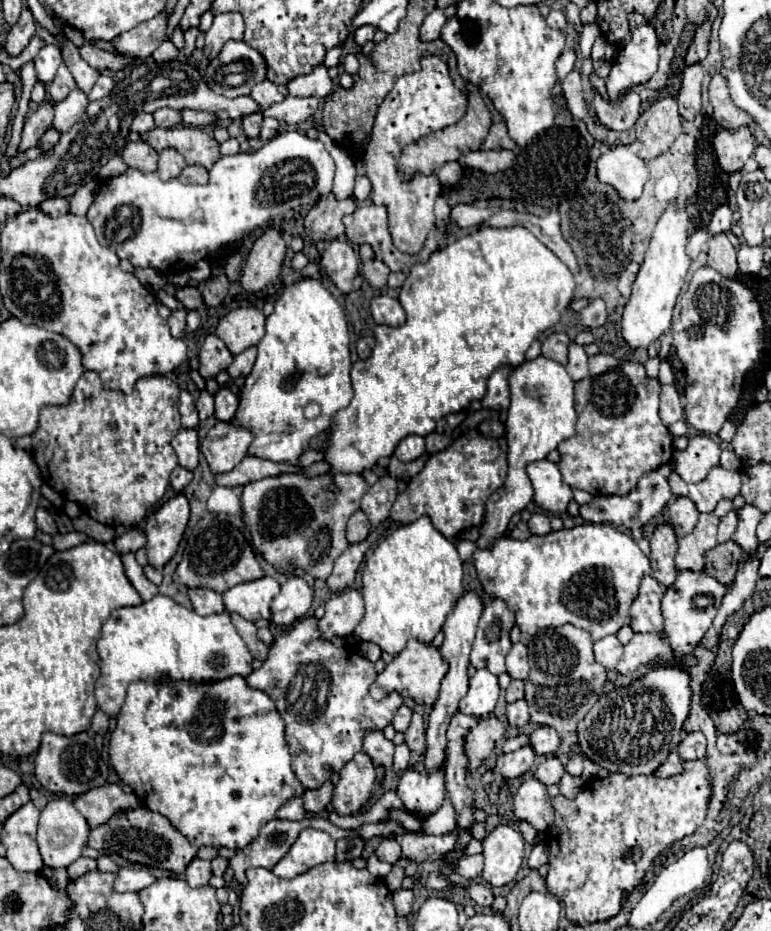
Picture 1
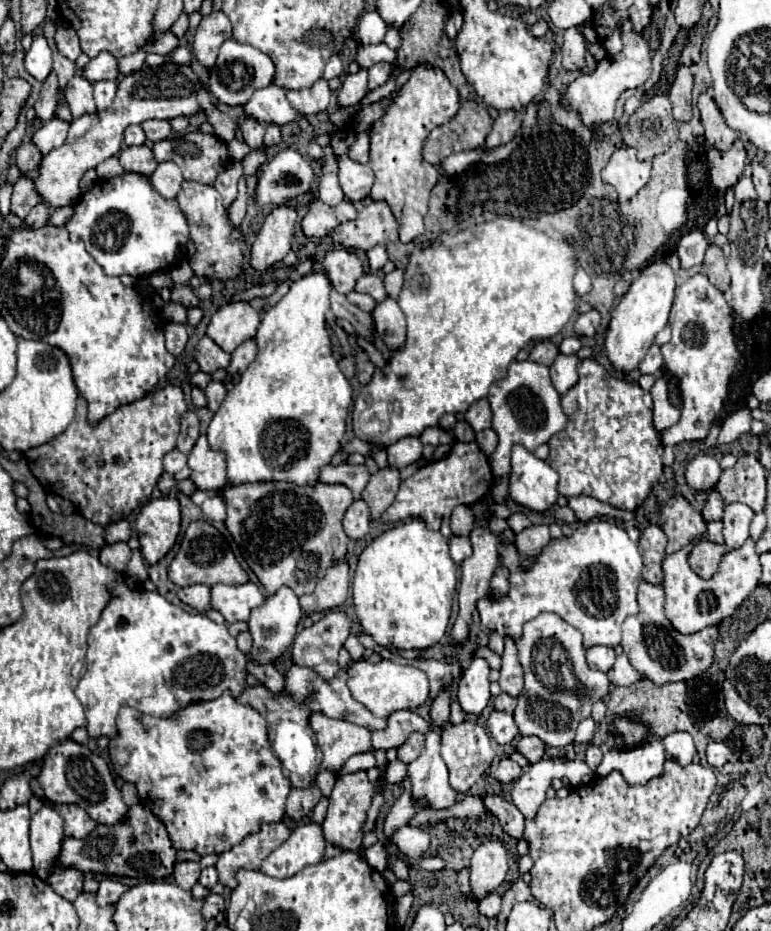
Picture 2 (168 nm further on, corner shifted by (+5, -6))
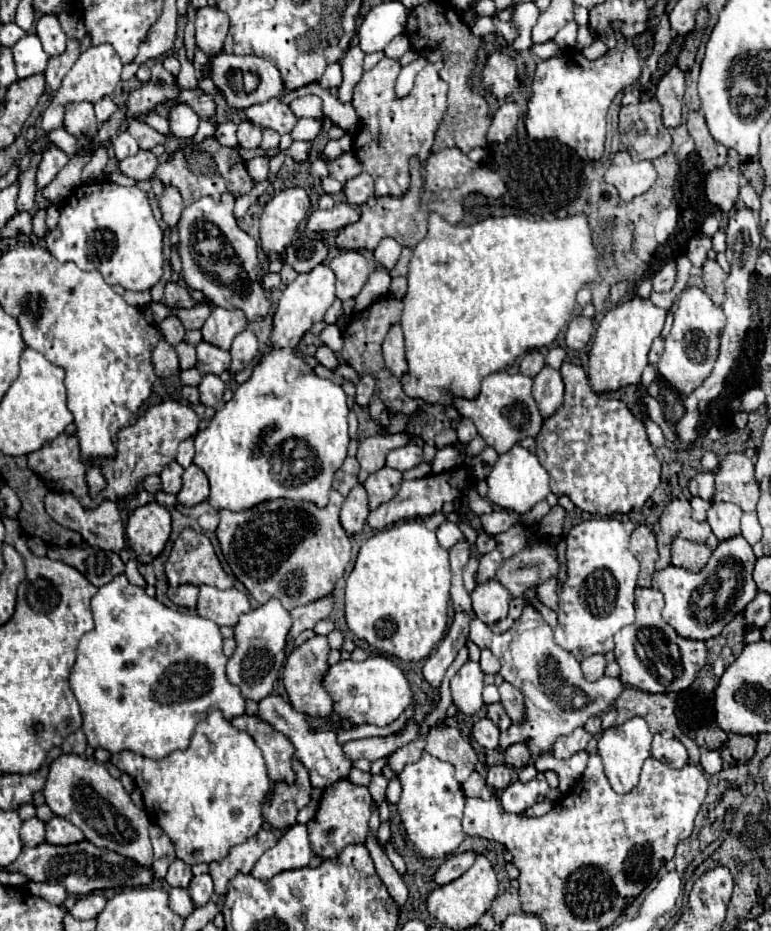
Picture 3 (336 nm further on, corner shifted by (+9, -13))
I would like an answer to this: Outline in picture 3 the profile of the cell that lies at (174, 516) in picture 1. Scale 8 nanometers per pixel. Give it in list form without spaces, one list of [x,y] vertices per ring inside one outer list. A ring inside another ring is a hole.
[[[164,505],[138,507],[126,525],[126,537],[140,563],[152,563],[170,537],[170,513]]]

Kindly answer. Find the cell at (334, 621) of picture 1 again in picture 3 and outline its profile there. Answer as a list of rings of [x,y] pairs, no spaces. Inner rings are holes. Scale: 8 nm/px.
[[[316,635],[308,641],[304,641],[300,647],[296,647],[288,655],[286,665],[284,665],[282,681],[284,681],[284,687],[288,691],[288,699],[294,705],[294,709],[298,709],[300,713],[306,713],[310,717],[326,717],[332,711],[332,695],[324,687],[324,677],[330,669],[328,655],[330,655],[328,637],[326,635]]]

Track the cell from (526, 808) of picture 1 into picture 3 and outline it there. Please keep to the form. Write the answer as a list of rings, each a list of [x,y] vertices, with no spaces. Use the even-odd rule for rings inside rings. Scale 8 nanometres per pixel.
[[[538,773],[532,781],[528,783],[512,783],[500,793],[500,803],[508,813],[524,813],[532,805],[538,803],[538,797],[548,795],[550,787],[544,779],[542,773]]]

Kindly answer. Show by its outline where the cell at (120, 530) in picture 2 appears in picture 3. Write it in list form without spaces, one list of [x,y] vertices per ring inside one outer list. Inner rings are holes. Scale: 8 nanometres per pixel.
[[[48,493],[44,499],[44,505],[46,505],[46,513],[56,523],[78,531],[88,545],[98,547],[98,549],[106,549],[106,551],[114,551],[114,553],[120,553],[126,547],[125,527],[116,503],[102,501],[102,505],[98,505],[98,509],[84,509],[78,503],[78,499],[70,493]]]

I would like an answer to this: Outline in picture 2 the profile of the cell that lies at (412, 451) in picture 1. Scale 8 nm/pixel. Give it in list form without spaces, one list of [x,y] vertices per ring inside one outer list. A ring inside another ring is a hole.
[[[402,438],[386,448],[388,452],[388,464],[394,468],[404,468],[408,464],[414,464],[422,456],[422,442],[418,438]]]

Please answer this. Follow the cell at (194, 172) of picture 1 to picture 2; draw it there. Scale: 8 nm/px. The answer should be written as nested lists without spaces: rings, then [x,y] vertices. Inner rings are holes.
[[[184,182],[178,194],[180,210],[190,222],[190,238],[196,246],[196,254],[190,258],[190,266],[198,278],[210,280],[232,280],[242,272],[244,262],[244,238],[240,228],[234,228],[228,218],[228,208],[224,208],[222,196],[214,186],[204,186],[198,182]]]

